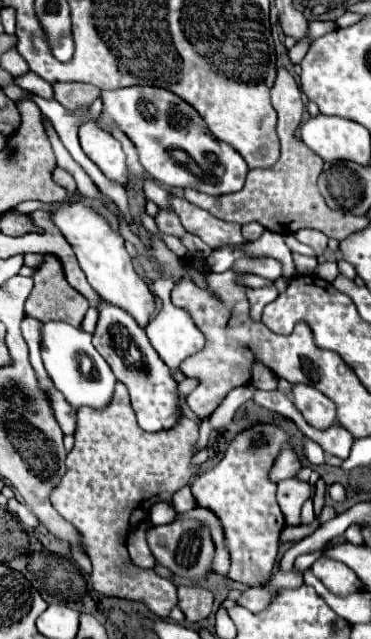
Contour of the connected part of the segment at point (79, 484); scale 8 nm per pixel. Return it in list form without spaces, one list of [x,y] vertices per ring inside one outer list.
[[[117,382],[115,388],[115,400],[111,400],[111,406],[107,410],[79,410],[77,412],[77,428],[75,428],[75,446],[67,454],[67,472],[61,480],[61,484],[51,494],[51,504],[57,508],[57,512],[69,520],[79,534],[83,536],[83,546],[93,562],[91,582],[93,588],[105,596],[117,596],[117,598],[129,598],[129,600],[141,600],[149,606],[149,610],[161,618],[167,618],[171,608],[177,606],[177,588],[173,582],[163,580],[149,568],[141,568],[133,564],[129,552],[127,552],[127,534],[137,528],[139,522],[147,520],[151,502],[169,502],[173,506],[173,494],[187,486],[193,476],[199,474],[199,464],[193,464],[193,456],[197,454],[195,446],[199,440],[199,426],[183,418],[179,426],[163,432],[149,434],[139,428],[127,388]]]

